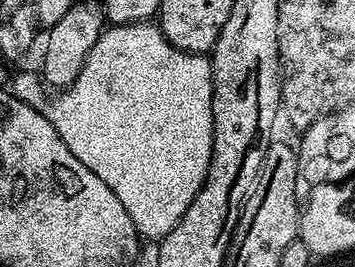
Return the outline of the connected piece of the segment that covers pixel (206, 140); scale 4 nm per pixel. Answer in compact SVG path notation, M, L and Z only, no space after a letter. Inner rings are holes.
M144 22L141 24L111 24L104 27L103 33L97 38L93 50L85 58L85 66L77 78L62 93L63 96L63 124L61 123L61 142L73 150L73 158L81 162L81 166L89 166L105 186L115 188L119 184L143 183L143 204L147 207L147 220L142 220L139 214L133 215L133 226L139 231L140 237L148 241L161 241L178 224L193 202L194 196L206 182L206 172L210 166L210 151L213 150L213 110L211 109L211 61L206 55L198 52L186 52L174 48L163 36L158 23Z

